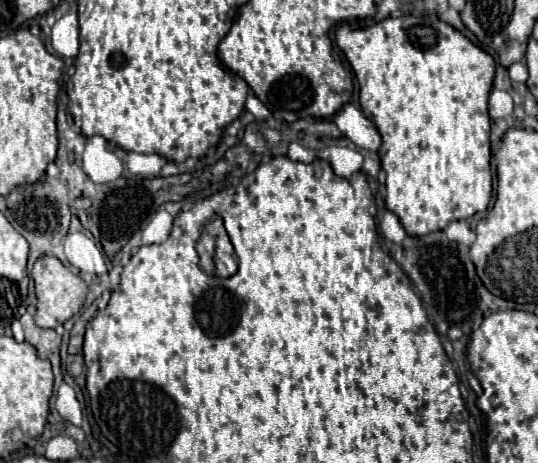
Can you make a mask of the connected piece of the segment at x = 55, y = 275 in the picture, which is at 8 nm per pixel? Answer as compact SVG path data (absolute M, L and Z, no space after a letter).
M39 257L33 265L31 277L35 281L35 291L37 291L37 299L39 299L37 315L35 315L35 323L39 327L55 329L59 323L65 323L75 313L79 313L79 309L83 307L85 297L87 297L85 281L77 273L67 269L57 257Z

